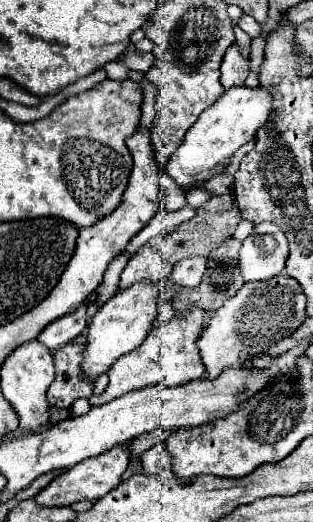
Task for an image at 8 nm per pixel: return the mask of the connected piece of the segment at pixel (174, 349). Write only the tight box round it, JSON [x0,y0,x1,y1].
[89,306,209,404]

